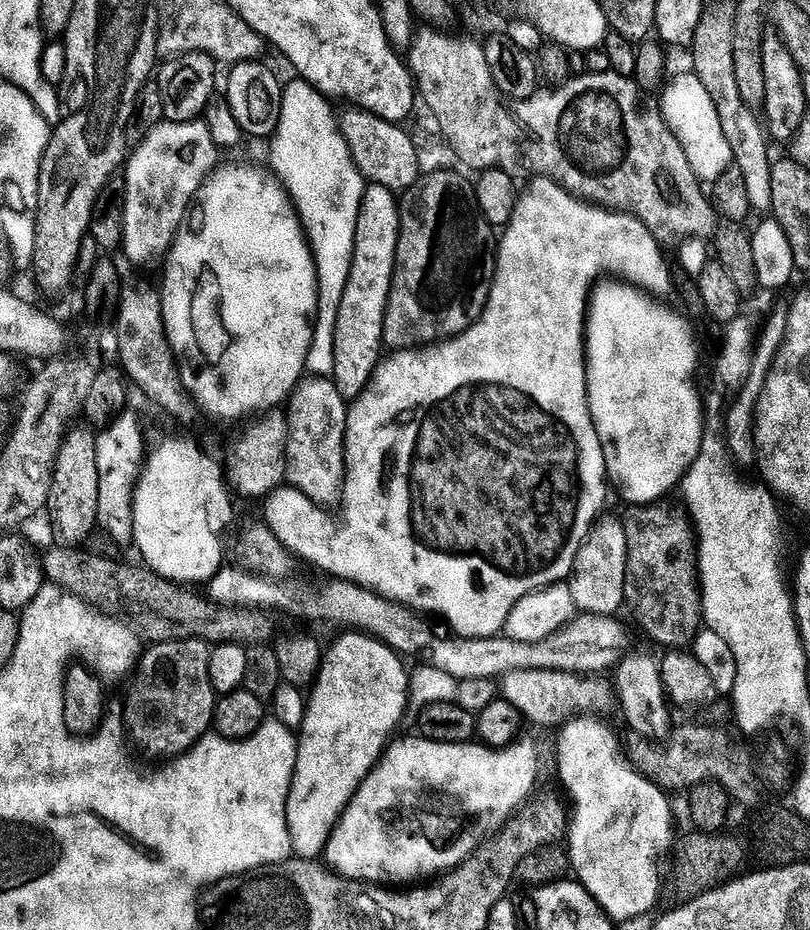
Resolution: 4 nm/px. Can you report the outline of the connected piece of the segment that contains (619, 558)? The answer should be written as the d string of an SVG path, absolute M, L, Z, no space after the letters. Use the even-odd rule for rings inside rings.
M603 524L589 537L580 557L576 560L576 570L570 577L573 602L580 612L589 612L592 618L616 616L624 604L624 591L629 591L628 578L628 535L624 524Z

